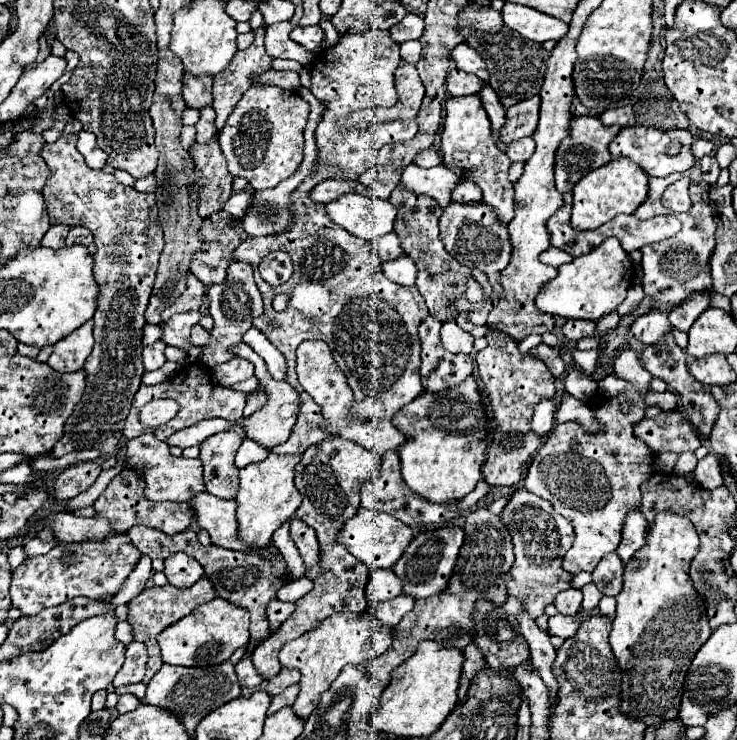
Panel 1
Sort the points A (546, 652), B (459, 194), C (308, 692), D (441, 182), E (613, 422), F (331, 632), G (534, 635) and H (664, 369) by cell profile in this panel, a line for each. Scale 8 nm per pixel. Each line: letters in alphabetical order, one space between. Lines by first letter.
A G
B
C F
D
E
H

